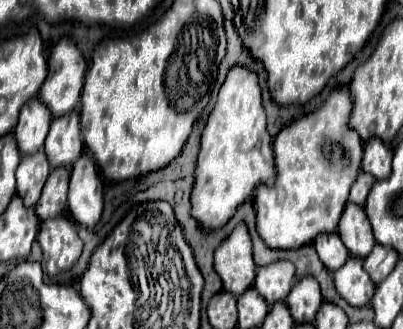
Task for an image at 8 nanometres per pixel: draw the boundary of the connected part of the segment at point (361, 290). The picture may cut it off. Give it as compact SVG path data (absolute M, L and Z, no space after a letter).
M349 258L343 268L333 272L335 288L341 298L351 306L369 306L375 294L375 284L363 270L361 258Z

